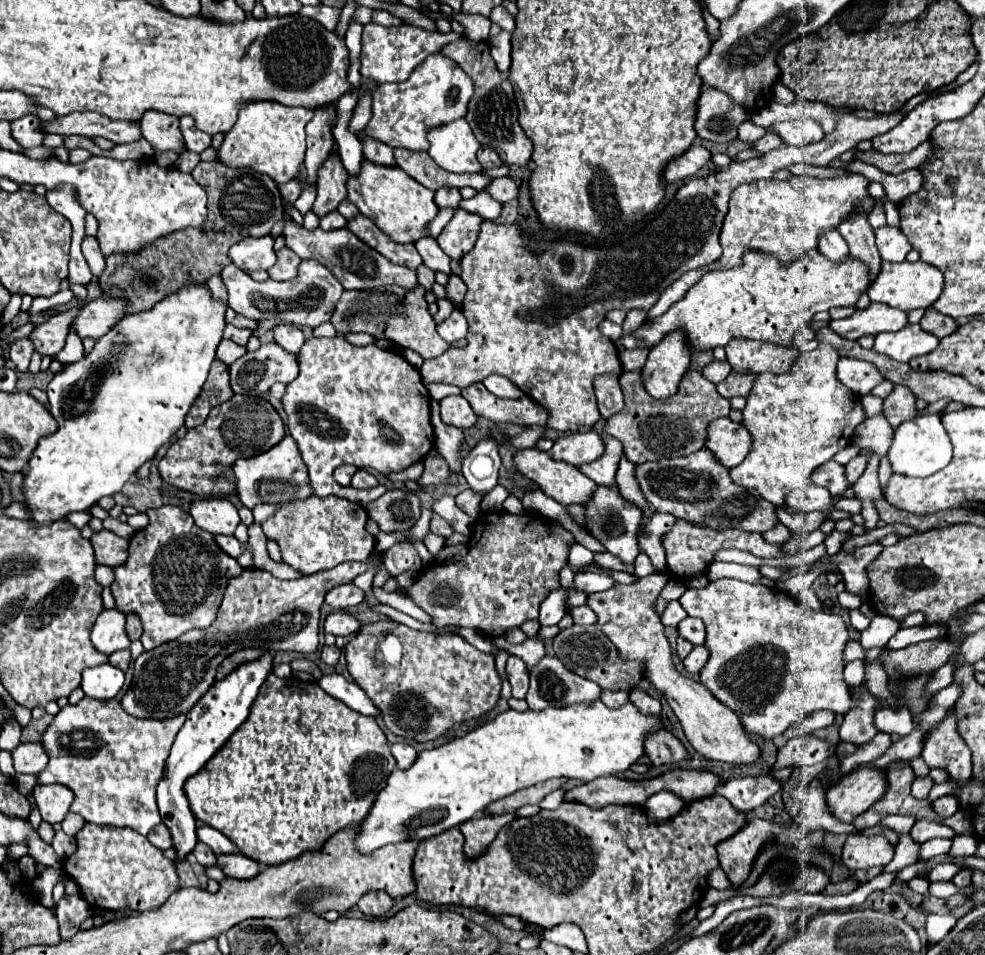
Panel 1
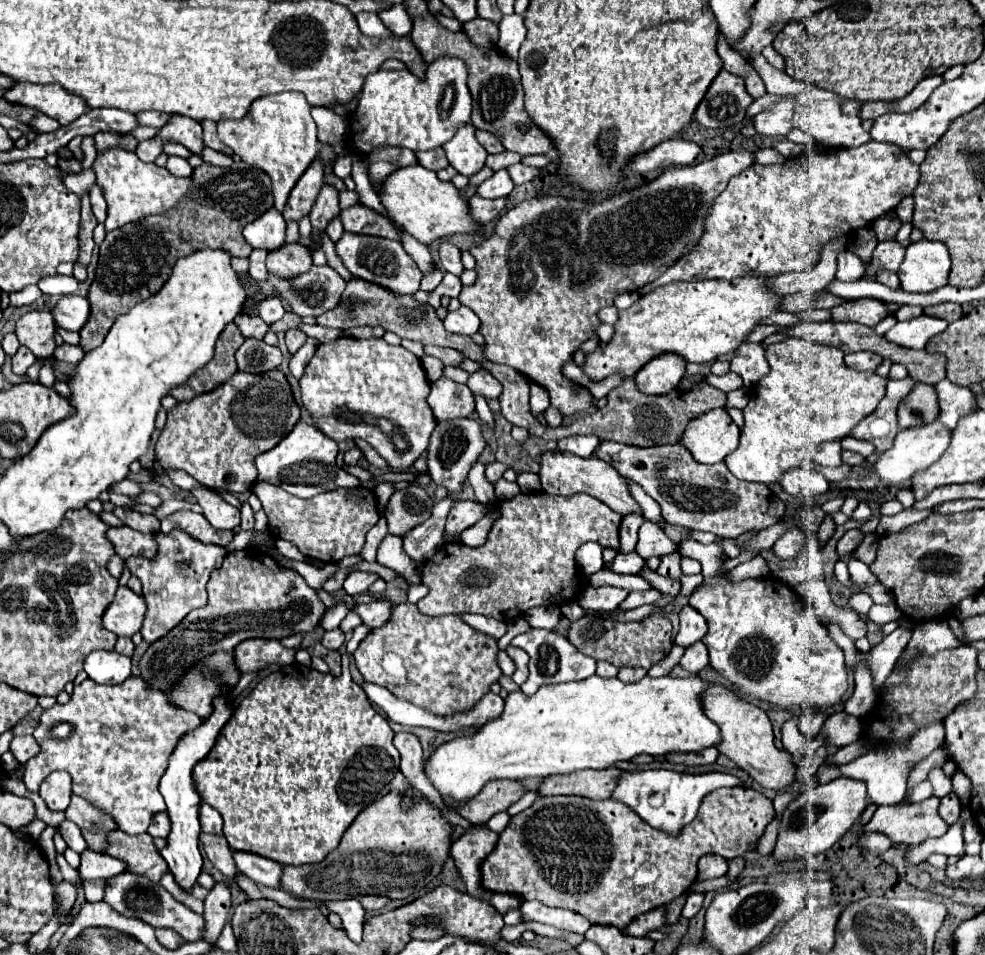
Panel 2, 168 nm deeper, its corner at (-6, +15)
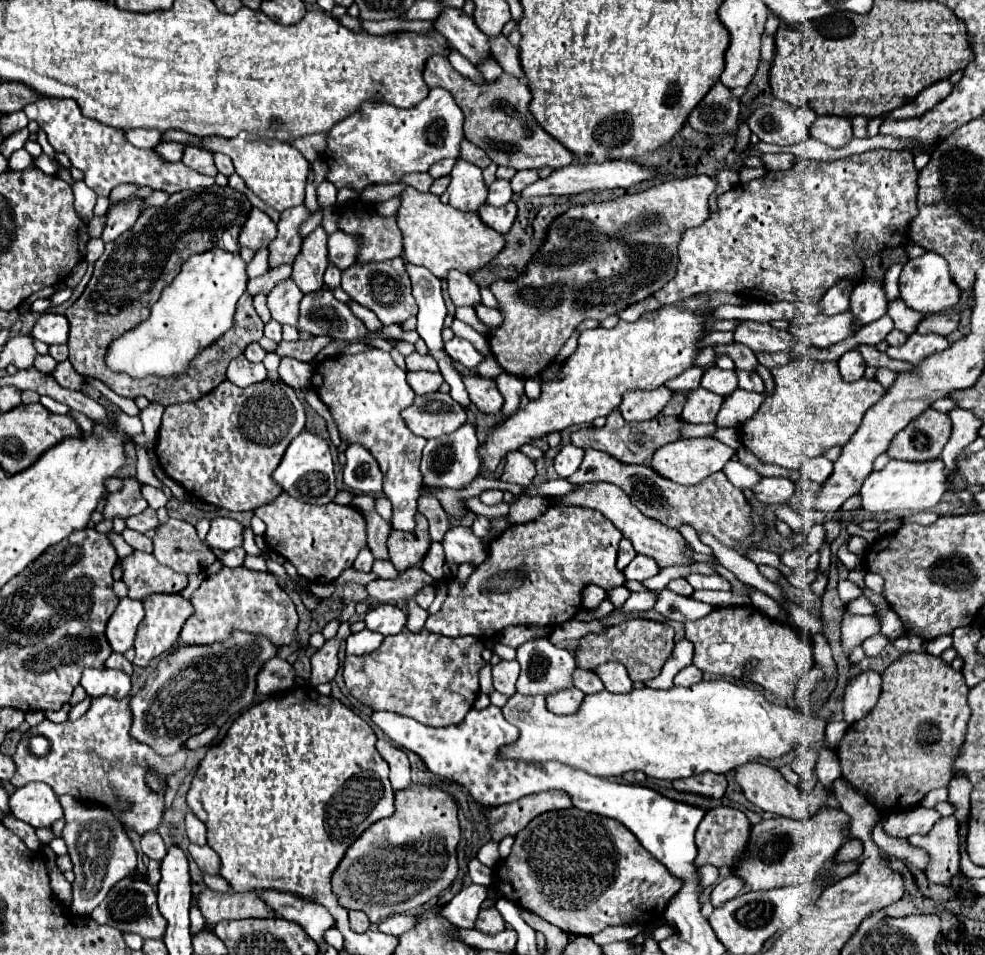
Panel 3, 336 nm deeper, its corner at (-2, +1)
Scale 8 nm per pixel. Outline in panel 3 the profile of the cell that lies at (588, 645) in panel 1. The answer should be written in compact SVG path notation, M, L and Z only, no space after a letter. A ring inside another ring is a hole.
M625 620L617 626L611 626L603 634L589 634L579 640L575 648L577 666L581 670L595 670L595 666L607 664L607 662L621 662L627 669L633 682L647 682L661 674L661 668L665 660L671 656L673 650L673 628L663 622L651 622L651 620Z

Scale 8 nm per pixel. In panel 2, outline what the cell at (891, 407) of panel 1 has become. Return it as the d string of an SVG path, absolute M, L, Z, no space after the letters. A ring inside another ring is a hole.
M917 384L909 396L905 396L897 408L899 428L915 428L933 422L939 416L939 400L933 386Z

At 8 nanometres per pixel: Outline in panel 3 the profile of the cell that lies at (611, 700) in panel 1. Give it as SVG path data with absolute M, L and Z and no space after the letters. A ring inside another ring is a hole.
M581 668L575 670L575 688L579 688L585 694L595 694L603 690L603 682L599 680L599 676L595 672L585 672Z

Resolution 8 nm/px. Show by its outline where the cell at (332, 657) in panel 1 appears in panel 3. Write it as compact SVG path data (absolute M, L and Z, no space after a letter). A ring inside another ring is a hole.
M343 622L339 632L325 642L323 648L319 648L313 656L311 656L311 666L313 666L313 672L311 672L311 686L317 686L321 682L331 682L337 674L337 668L339 668L339 646L341 642L349 636L349 624Z

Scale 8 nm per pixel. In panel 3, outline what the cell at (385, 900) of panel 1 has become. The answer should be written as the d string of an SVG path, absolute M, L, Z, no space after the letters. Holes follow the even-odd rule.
M351 910L351 912L349 912L349 922L351 922L351 928L353 928L355 932L365 932L365 930L371 926L369 918L367 918L361 910Z

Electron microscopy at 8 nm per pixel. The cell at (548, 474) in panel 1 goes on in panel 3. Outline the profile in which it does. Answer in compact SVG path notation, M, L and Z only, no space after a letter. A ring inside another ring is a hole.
M609 482L579 484L579 486L575 486L573 492L557 496L555 502L557 504L565 504L565 506L585 506L585 508L599 510L601 514L605 514L615 524L615 528L621 530L623 536L627 536L635 544L635 550L639 554L651 556L661 568L667 568L667 566L673 566L673 564L689 564L689 560L681 554L681 550L685 546L683 536L677 534L677 530L671 530L671 528L663 526L659 520L653 520L653 518L647 518L645 514L641 514L631 504L631 500L627 498L627 494L623 494L623 490L619 490L617 486L611 486Z

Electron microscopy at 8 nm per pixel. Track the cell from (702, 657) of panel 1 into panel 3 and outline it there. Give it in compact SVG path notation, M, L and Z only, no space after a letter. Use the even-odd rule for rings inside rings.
M685 666L677 676L675 676L675 686L691 686L691 684L697 684L699 680L703 678L703 672L697 668L697 666Z

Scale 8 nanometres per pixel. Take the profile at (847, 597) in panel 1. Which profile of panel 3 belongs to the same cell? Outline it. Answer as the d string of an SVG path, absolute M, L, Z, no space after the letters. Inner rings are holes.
M843 544L841 548L839 548L837 556L839 556L841 564L843 564L843 566L845 566L845 568L847 568L849 572L853 572L853 570L859 570L859 568L863 568L863 556L857 556L857 554L849 552L845 544Z

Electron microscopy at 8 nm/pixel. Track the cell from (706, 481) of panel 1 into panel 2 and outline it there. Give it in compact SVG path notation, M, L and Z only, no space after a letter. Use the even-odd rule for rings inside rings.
M601 442L599 448L595 450L595 458L609 462L623 478L629 478L637 482L647 496L651 496L659 506L661 514L667 524L683 526L683 528L693 528L693 530L705 530L713 532L719 538L739 538L745 532L759 532L767 526L773 526L781 520L785 514L785 504L765 486L757 482L743 482L727 470L723 462L719 464L695 464L691 456L687 456L687 448L681 444L673 446L655 446L655 448L637 448L637 446L627 446L627 444L617 444L617 442Z

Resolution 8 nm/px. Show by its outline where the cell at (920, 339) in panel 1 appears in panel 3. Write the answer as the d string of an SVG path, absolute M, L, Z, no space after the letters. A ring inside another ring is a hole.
M911 334L907 338L905 344L901 346L889 346L887 354L895 360L903 360L909 364L921 364L927 356L943 352L949 346L945 336L937 336L937 334Z

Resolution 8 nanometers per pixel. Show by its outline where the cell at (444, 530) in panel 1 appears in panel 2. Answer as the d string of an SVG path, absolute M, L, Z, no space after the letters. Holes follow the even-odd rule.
M457 500L451 506L451 512L447 516L445 534L451 538L451 542L461 542L461 532L471 528L477 520L485 516L485 506L473 500Z

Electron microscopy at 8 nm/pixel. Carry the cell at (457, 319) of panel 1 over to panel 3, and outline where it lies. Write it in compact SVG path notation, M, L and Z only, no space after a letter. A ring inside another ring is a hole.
M453 336L449 342L445 342L445 352L451 354L451 358L461 362L469 370L475 370L475 366L483 360L483 356L475 350L475 346L459 336Z

